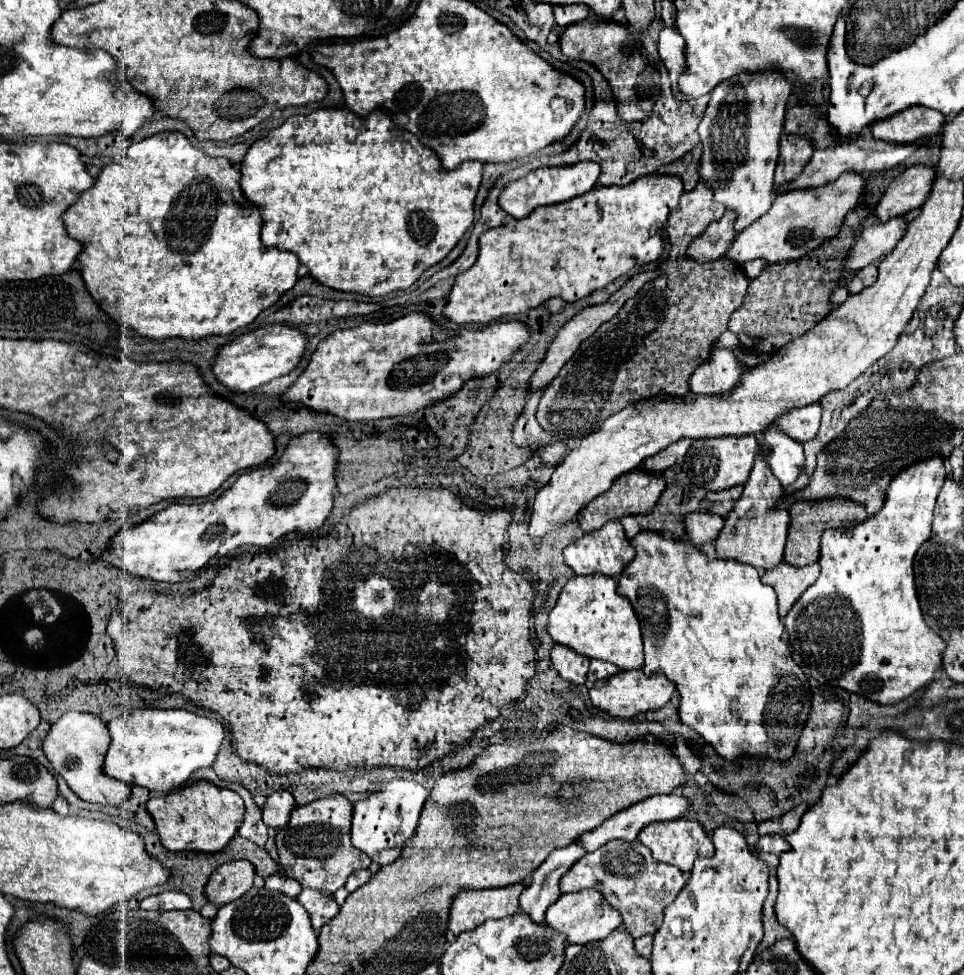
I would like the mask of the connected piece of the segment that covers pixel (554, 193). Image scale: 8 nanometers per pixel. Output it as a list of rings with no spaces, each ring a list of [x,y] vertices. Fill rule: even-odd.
[[[579,162],[579,164],[573,164],[573,166],[535,170],[535,172],[527,174],[525,178],[519,178],[517,182],[509,184],[499,196],[499,206],[507,214],[511,214],[513,218],[525,218],[537,206],[549,206],[549,204],[557,204],[557,202],[587,194],[597,184],[599,170],[601,168],[599,168],[597,162]]]

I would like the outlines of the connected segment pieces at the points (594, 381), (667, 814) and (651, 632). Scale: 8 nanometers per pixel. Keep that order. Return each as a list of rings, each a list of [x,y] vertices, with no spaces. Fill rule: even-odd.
[[[703,182],[681,196],[679,206],[669,214],[665,224],[671,250],[669,258],[661,264],[663,276],[647,282],[623,304],[615,318],[601,324],[545,388],[537,420],[555,440],[577,444],[593,428],[599,428],[603,420],[613,416],[613,412],[637,400],[657,396],[657,392],[687,394],[689,376],[697,364],[709,360],[715,340],[727,330],[731,312],[743,304],[749,284],[743,266],[729,260],[713,264],[689,264],[685,260],[687,244],[703,234],[711,222],[719,220],[723,212],[725,208],[713,202],[713,194]]]
[[[669,794],[669,796],[651,796],[649,800],[641,800],[641,804],[633,804],[633,808],[625,808],[625,812],[617,812],[617,816],[611,816],[609,820],[605,820],[605,824],[593,828],[593,832],[585,832],[585,836],[579,836],[575,842],[581,844],[585,848],[585,852],[595,852],[597,848],[601,848],[603,844],[607,844],[609,840],[621,838],[627,842],[633,842],[637,838],[637,834],[641,832],[643,826],[647,826],[649,822],[659,822],[659,820],[675,820],[681,818],[683,812],[689,808],[689,800],[679,796],[679,794]]]
[[[641,532],[631,540],[633,548],[637,550],[635,560],[623,570],[621,578],[619,578],[619,588],[617,592],[621,596],[625,596],[627,600],[631,600],[631,606],[641,622],[641,636],[643,636],[643,646],[645,646],[645,664],[643,664],[643,672],[655,674],[661,672],[665,674],[677,688],[677,694],[681,698],[679,704],[679,722],[691,730],[695,730],[707,744],[713,746],[713,750],[727,762],[737,762],[741,756],[753,756],[753,758],[767,758],[771,762],[787,762],[795,756],[795,748],[799,742],[799,736],[807,724],[809,712],[811,712],[811,688],[807,682],[807,676],[803,674],[803,670],[793,662],[793,654],[789,650],[789,644],[783,640],[785,628],[783,622],[777,616],[777,594],[773,592],[773,588],[765,586],[759,580],[759,572],[753,566],[747,564],[739,564],[739,562],[731,562],[731,560],[709,560],[699,548],[695,546],[683,546],[681,542],[661,536],[661,534],[653,534],[653,532]],[[731,702],[737,702],[737,714],[735,716],[731,712]]]

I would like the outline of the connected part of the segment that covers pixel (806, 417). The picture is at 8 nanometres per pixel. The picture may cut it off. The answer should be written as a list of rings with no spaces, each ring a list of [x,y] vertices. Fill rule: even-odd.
[[[807,404],[805,408],[793,408],[793,412],[787,412],[785,416],[777,418],[777,428],[791,436],[793,440],[805,442],[811,440],[819,430],[821,420],[821,406],[819,404]]]

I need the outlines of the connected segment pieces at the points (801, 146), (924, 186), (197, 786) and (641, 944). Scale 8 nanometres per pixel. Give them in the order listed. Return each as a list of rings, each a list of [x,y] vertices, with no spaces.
[[[783,136],[781,154],[775,170],[775,190],[779,190],[779,186],[787,182],[793,182],[803,172],[811,154],[813,148],[799,136]]]
[[[923,164],[909,166],[883,192],[883,196],[875,208],[875,216],[881,222],[885,222],[895,216],[907,214],[913,208],[919,208],[929,198],[935,178],[937,178],[935,168],[927,168]]]
[[[197,780],[167,796],[157,796],[147,802],[147,810],[155,820],[155,828],[163,846],[170,851],[221,852],[227,848],[239,830],[245,814],[245,804],[235,790],[221,788],[207,780]]]
[[[643,936],[635,940],[635,952],[643,958],[651,956],[651,946],[653,946],[653,936]]]

